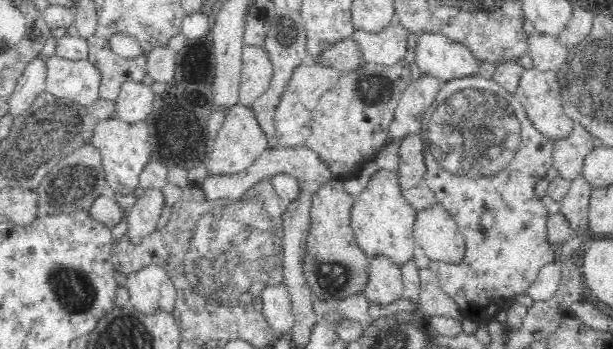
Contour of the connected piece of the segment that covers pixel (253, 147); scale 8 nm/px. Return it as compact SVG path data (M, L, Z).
M234 104L225 112L210 158L205 160L208 174L236 174L246 170L268 148L266 133L251 106Z

